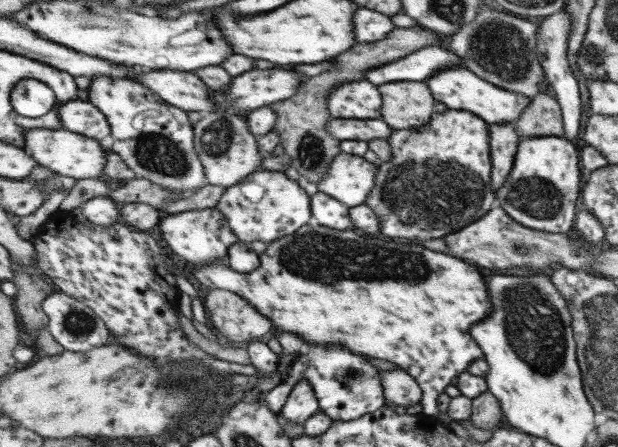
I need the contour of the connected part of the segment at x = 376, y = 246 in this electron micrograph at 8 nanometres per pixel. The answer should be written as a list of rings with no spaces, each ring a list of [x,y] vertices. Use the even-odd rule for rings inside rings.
[[[314,220],[293,235],[272,241],[260,257],[263,265],[251,273],[233,269],[227,255],[211,264],[199,265],[193,270],[193,275],[208,289],[245,293],[245,297],[249,297],[249,301],[253,301],[253,305],[257,305],[257,309],[261,309],[261,313],[277,325],[277,331],[301,335],[306,345],[343,345],[353,349],[353,353],[405,367],[422,387],[424,396],[420,403],[427,416],[437,417],[439,397],[453,383],[451,379],[468,371],[468,366],[483,355],[481,347],[469,335],[469,329],[489,317],[489,293],[483,281],[483,271],[479,271],[475,263],[467,263],[467,259],[431,251],[415,242],[395,243],[363,237],[357,235],[354,229],[341,231]]]

